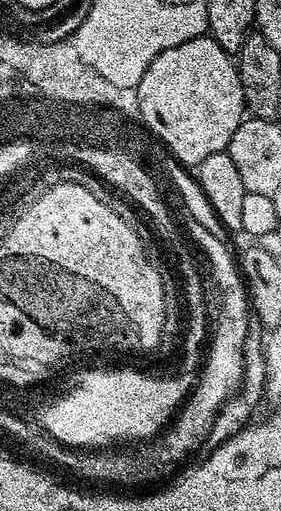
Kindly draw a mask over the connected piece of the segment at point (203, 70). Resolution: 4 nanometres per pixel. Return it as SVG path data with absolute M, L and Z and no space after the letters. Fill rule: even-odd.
M211 35L203 37L195 37L186 43L178 43L178 47L170 47L166 51L159 53L150 63L150 67L146 67L146 71L140 74L140 80L135 86L134 94L136 93L136 101L140 104L138 114L140 115L143 124L146 126L147 132L150 131L154 136L160 137L160 141L173 153L175 160L184 167L198 167L202 163L202 159L206 159L206 155L214 155L215 153L223 153L227 150L230 143L230 135L234 135L234 131L238 131L241 121L246 116L246 106L244 96L242 95L242 83L240 76L236 70L235 60L222 47L218 47L218 43Z

